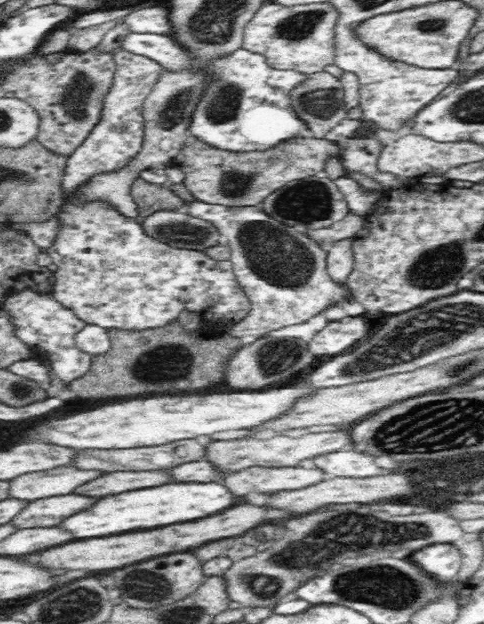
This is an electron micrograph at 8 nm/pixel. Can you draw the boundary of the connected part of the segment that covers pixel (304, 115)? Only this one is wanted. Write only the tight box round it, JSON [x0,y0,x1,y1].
[292,70,349,133]

